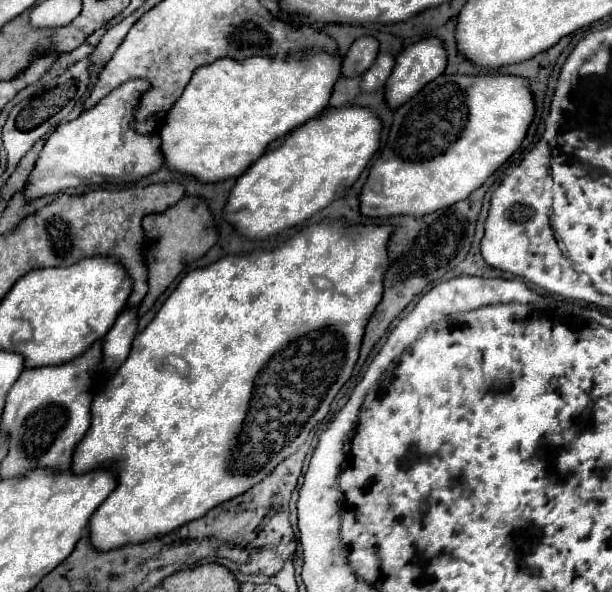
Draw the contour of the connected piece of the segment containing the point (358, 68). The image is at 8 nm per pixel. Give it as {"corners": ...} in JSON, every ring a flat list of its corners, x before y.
{"corners":[[362,36,358,38,350,50,344,56,344,64,342,64,342,76,356,76,356,74,364,74,372,62,378,56,378,48,380,42,374,36]]}

